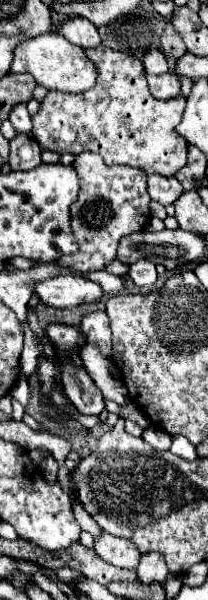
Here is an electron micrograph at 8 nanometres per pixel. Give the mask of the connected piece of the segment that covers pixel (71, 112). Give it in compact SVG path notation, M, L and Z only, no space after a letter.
M105 45L83 49L89 61L97 69L97 83L89 91L83 93L59 93L49 91L47 97L41 101L39 111L33 117L33 139L41 145L41 149L49 149L55 153L99 153L107 165L119 163L143 169L145 173L157 173L163 177L173 177L187 161L187 141L177 135L175 127L181 121L183 109L185 109L185 97L173 97L167 101L159 101L149 93L147 81L145 81L145 69L143 63L137 57L113 51Z

